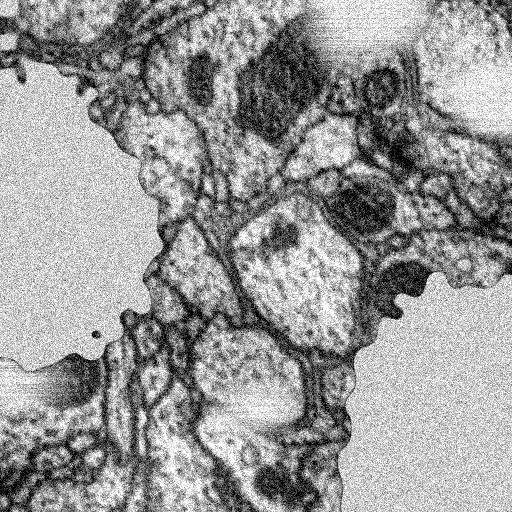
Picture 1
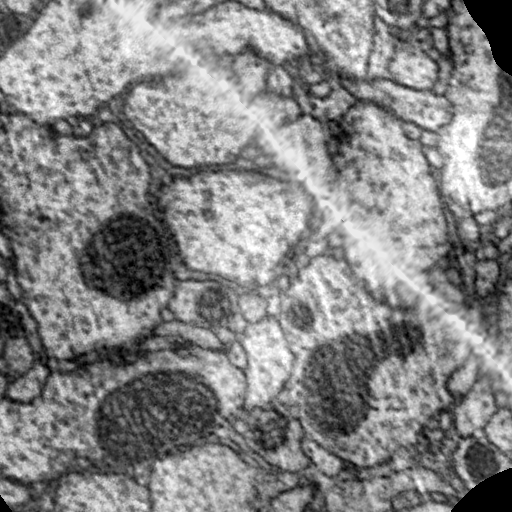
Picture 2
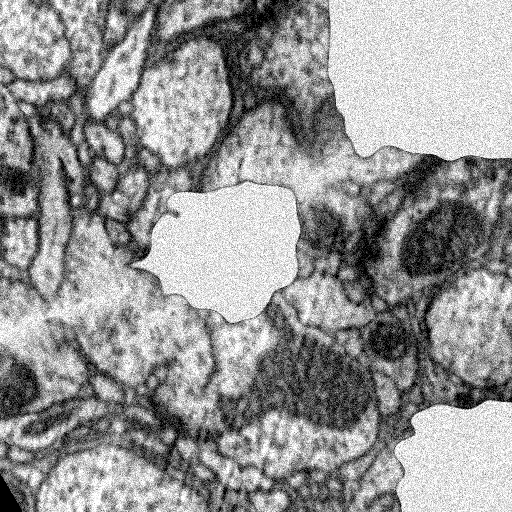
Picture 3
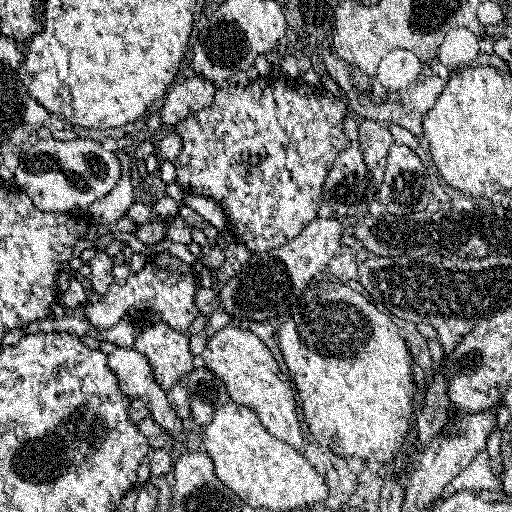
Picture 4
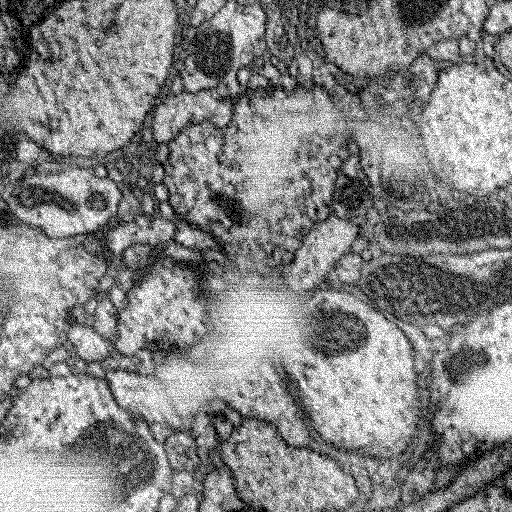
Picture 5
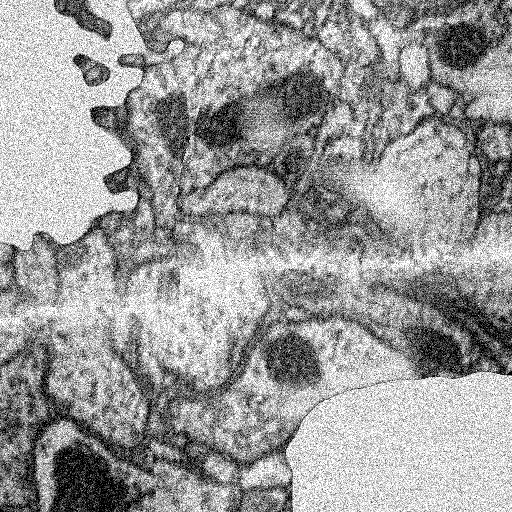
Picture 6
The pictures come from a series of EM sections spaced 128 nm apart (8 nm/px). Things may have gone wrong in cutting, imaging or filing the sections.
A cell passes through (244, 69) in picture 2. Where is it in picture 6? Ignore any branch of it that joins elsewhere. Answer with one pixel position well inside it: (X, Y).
(0, 351)

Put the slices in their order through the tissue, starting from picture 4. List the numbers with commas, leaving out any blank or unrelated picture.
4, 5, 6, 1, 3, 2

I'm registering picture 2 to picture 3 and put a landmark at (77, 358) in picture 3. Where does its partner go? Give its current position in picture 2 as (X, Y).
(448, 189)

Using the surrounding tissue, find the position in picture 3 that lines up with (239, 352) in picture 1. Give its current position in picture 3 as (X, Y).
(179, 122)

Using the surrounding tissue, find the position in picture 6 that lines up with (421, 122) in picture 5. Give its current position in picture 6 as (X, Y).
(383, 145)

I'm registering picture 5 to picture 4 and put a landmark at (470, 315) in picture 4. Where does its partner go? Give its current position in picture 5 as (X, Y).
(477, 313)

